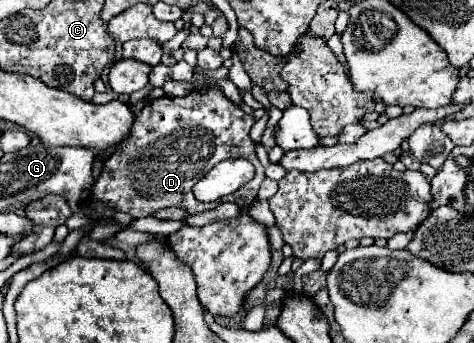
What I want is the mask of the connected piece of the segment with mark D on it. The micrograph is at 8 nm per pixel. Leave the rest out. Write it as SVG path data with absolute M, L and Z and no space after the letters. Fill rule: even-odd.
M218 86L194 90L176 100L162 96L140 110L128 142L120 146L120 152L112 154L104 162L104 170L96 178L90 194L94 200L114 206L120 212L128 212L132 218L150 216L152 212L170 206L198 214L212 206L198 202L192 194L192 186L210 168L214 168L214 164L226 158L244 158L254 164L256 174L238 192L226 196L224 200L236 202L240 208L248 208L258 196L258 188L266 178L264 166L260 164L256 146L250 138L252 124L254 118L230 102Z

